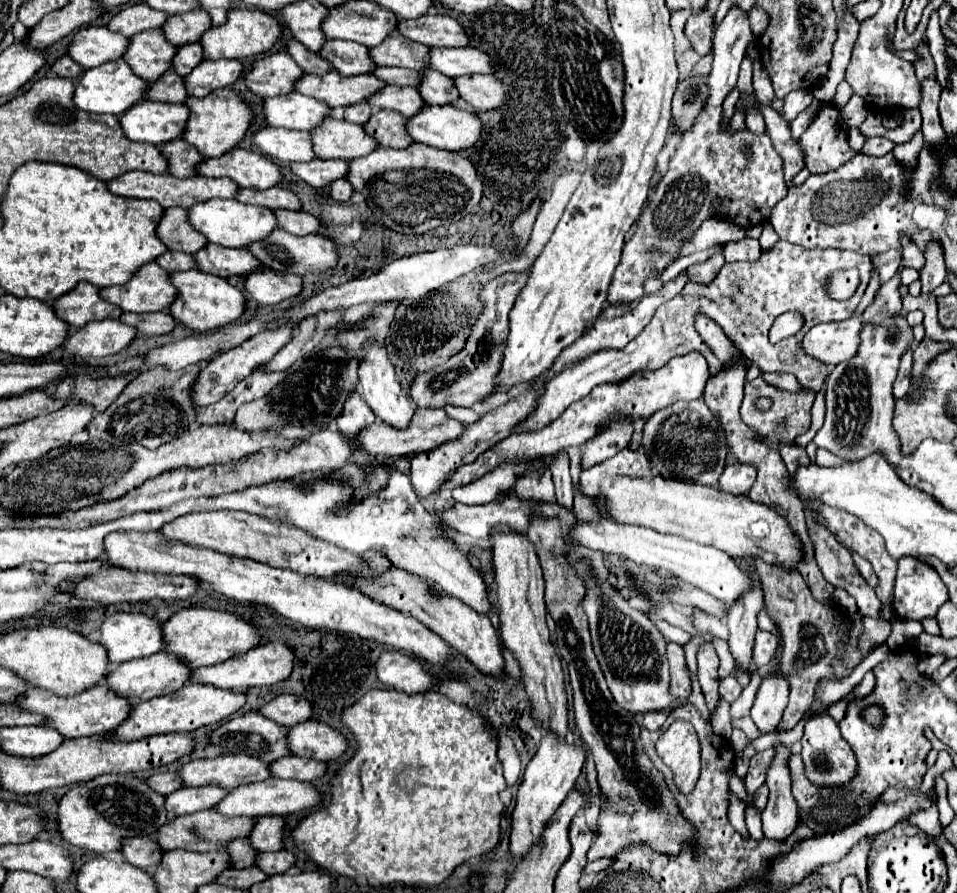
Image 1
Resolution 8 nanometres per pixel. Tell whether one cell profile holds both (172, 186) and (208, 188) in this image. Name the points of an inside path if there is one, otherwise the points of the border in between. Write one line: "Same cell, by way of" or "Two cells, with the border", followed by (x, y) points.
Same cell, by way of (188, 187)

